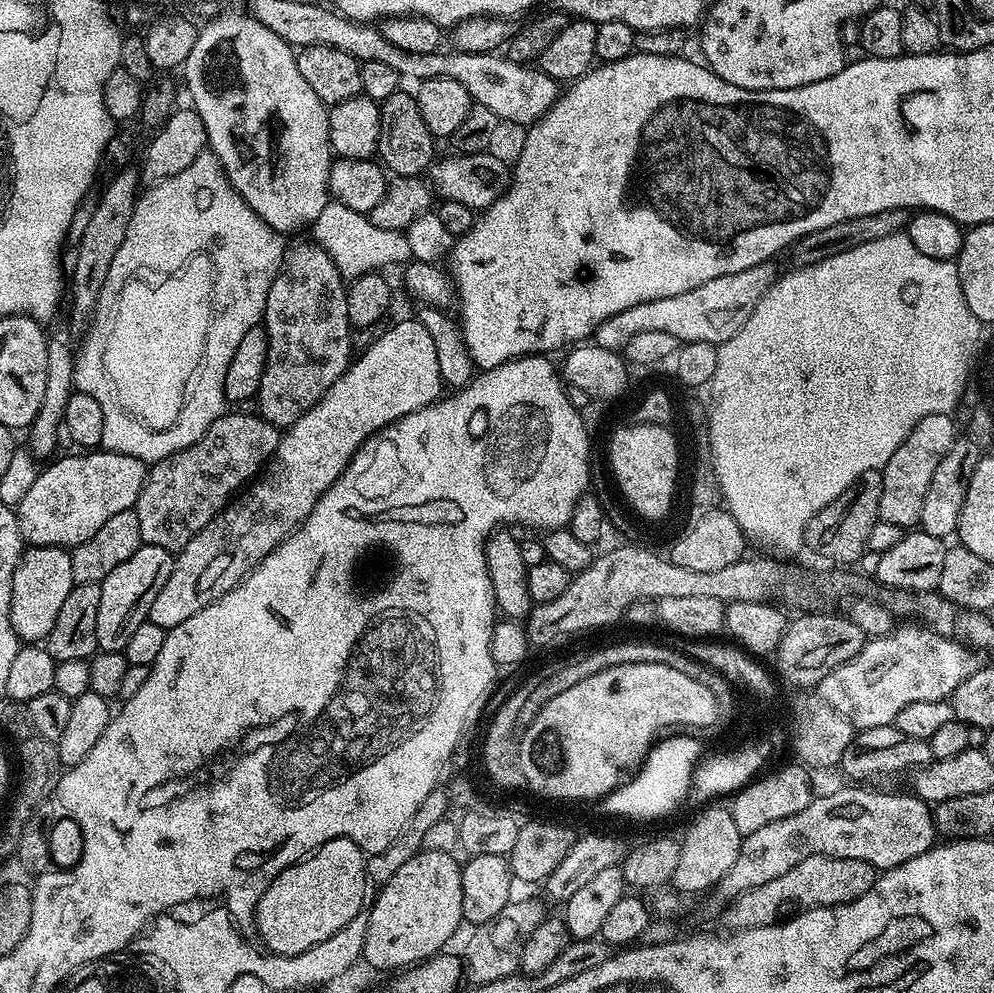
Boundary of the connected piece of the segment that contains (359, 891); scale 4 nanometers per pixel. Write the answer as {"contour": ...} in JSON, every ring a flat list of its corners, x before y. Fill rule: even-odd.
{"contour":[[332,839,298,863,281,869,256,906,257,935,273,955,304,953,359,917,365,907,366,886,366,854,352,839]]}

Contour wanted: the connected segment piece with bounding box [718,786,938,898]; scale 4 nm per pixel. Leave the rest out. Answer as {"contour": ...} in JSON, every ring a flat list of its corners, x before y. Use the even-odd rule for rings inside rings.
{"contour":[[872,786,848,787,852,788,840,788,837,792,826,793,825,796,813,795,806,810,798,810,798,814,790,814,790,818,781,818,778,822,769,822,766,826,754,830,754,834,743,837,738,859,720,879,718,892,728,896,727,898,735,898,746,890,754,890,754,886,762,886,765,882,774,882,774,878,782,878,782,874,798,866,798,862,815,856,858,858,858,862,866,862,871,868,887,870,902,862,910,862,910,858,918,858,918,854,926,854,926,850,930,850,937,843,932,808,928,801,907,791,875,792,872,789,875,787]]}

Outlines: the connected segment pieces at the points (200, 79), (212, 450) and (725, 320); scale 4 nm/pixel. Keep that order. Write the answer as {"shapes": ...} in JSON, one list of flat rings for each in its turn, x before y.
{"shapes":[[[221,11,211,17,205,23,208,25,197,31,194,50,190,50,190,58,186,58,184,63,182,75,184,75,184,84,188,87,188,96,192,99,189,100,191,107,195,108,196,113,202,118,203,124,206,125,208,148,224,167,228,184,234,186,234,190,244,199,246,206,250,206,250,210,254,210,254,214,258,214,258,218,262,218,262,222,266,222,266,226,270,226,278,233,289,234,288,232,300,232,303,228,304,231,311,229,322,208,330,201,328,175,332,169,334,153,330,142,330,130,328,129,329,109,318,98,318,94,314,94,314,90,310,90,306,78,302,78,302,73,298,70,296,52,291,44,286,43,282,38,278,38,278,34,274,34,274,30,266,30,250,14,244,13,243,16,240,12,223,12]],[[229,410,225,412,194,446,186,446,186,450,178,450,178,454,170,454,170,458,162,458,151,465,148,476,144,480,142,490,138,494,134,511,138,518,138,530,143,543,162,546,173,554,180,551,213,520,216,515,229,506,230,501,267,465,282,435,281,429,266,422,259,414,252,416,248,410]],[[769,262,750,266,750,270,742,270,738,274,722,274,722,278,710,278,710,282,694,286,694,290,686,290,686,294,674,294,674,298,658,298,654,302,630,306,630,310,622,310,622,314,611,316,600,324,594,333,595,343,601,348,620,350,626,342,630,342,630,338,634,338,634,334,642,334,642,330,666,330,666,334,674,334,674,338,686,344,724,344,734,338,738,330,742,330,754,306,776,283,778,271,774,265]]]}

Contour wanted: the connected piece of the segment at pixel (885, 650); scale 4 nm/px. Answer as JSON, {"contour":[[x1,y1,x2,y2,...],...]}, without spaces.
{"contour":[[900,622,890,634,871,637,850,662,830,670,818,685,818,695,845,716,853,729,895,724,898,710,910,702,948,700,953,690,976,672,976,656,967,644,951,636,933,632,919,622]]}

